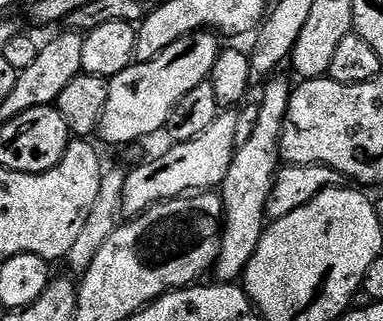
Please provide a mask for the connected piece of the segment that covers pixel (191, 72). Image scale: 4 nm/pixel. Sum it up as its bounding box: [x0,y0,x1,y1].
[98,31,221,143]

